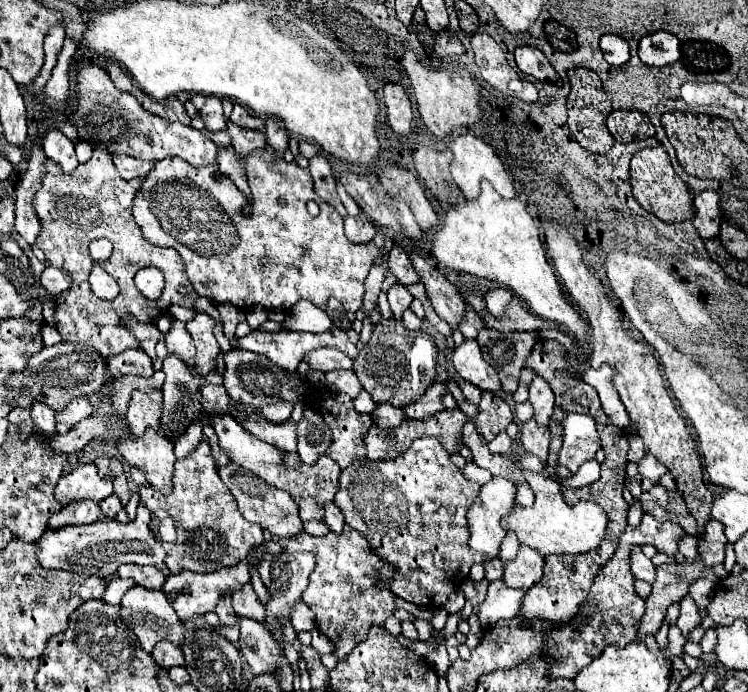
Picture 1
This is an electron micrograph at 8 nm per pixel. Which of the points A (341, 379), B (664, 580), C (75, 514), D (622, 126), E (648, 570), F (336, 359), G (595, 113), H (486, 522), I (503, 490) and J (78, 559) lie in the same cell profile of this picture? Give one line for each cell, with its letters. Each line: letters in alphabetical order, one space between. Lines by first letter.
A
B
C
D
E
F
G
H I
J

